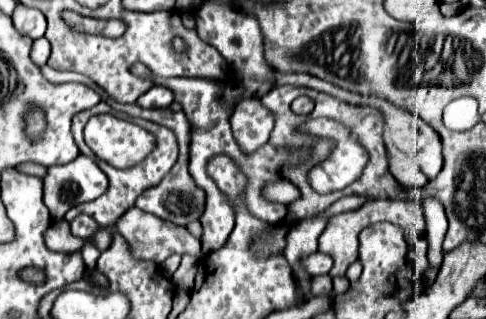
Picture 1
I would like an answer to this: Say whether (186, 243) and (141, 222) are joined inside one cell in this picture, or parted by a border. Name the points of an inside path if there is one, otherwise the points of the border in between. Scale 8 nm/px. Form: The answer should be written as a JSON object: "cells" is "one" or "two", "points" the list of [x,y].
{"cells":"one","points":[[153,229]]}

